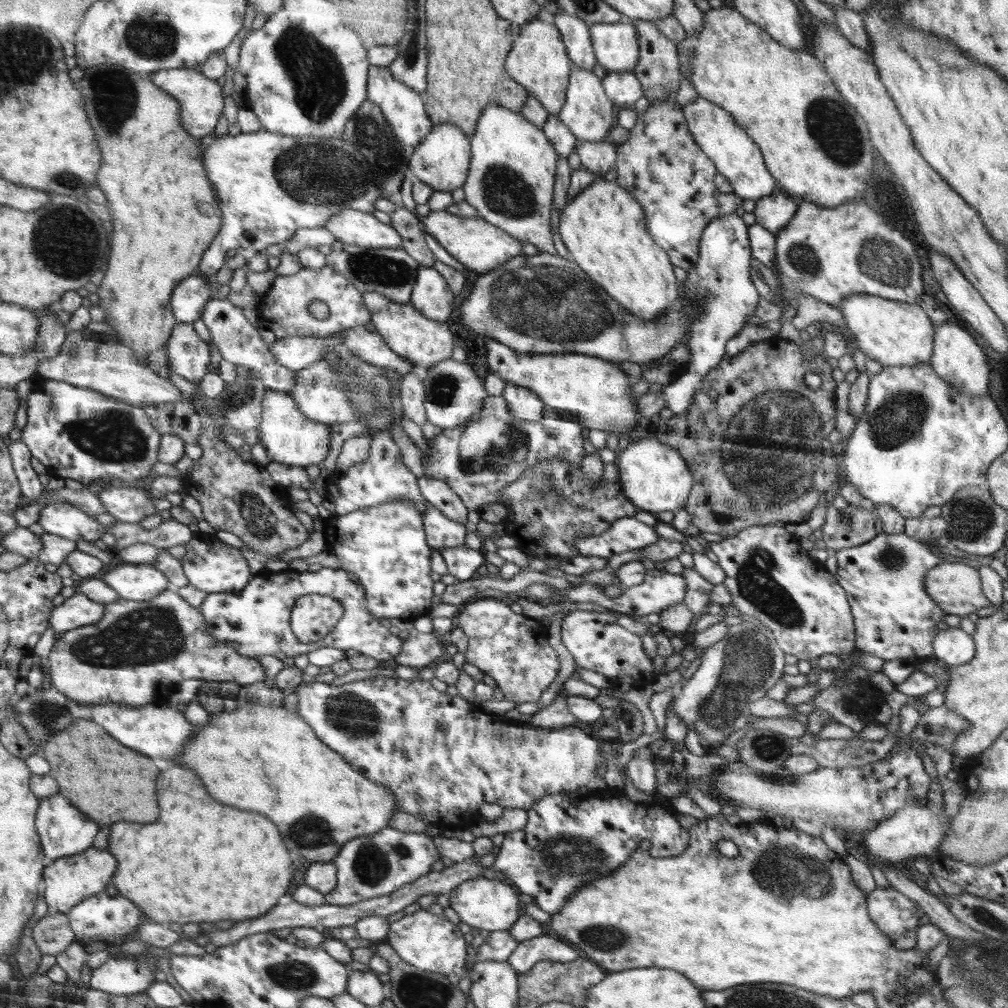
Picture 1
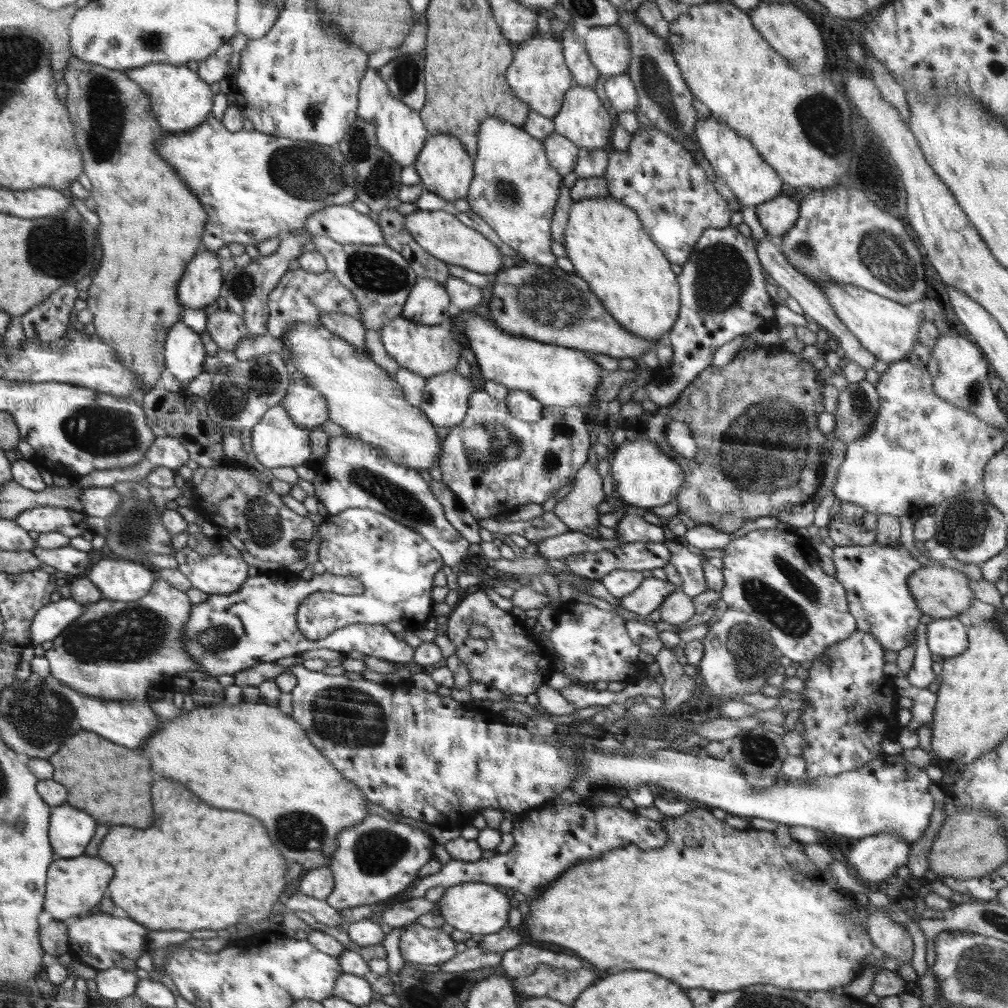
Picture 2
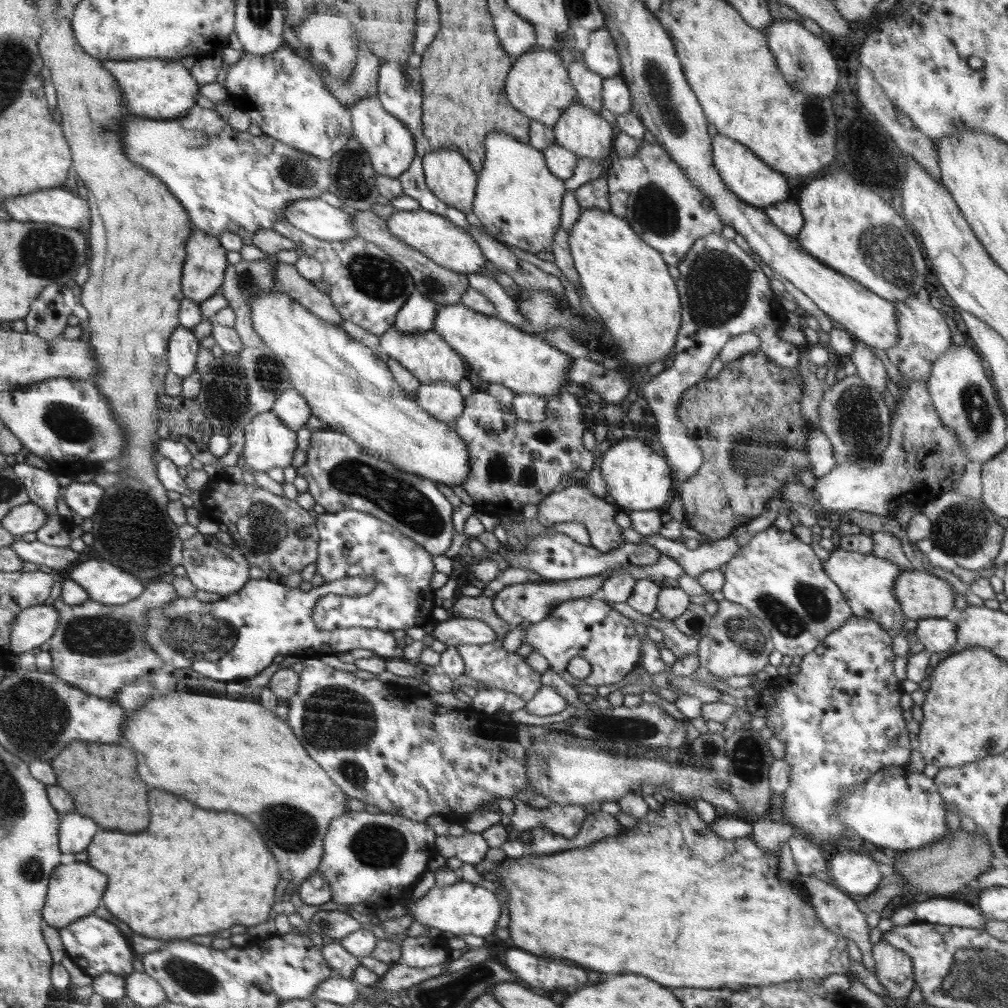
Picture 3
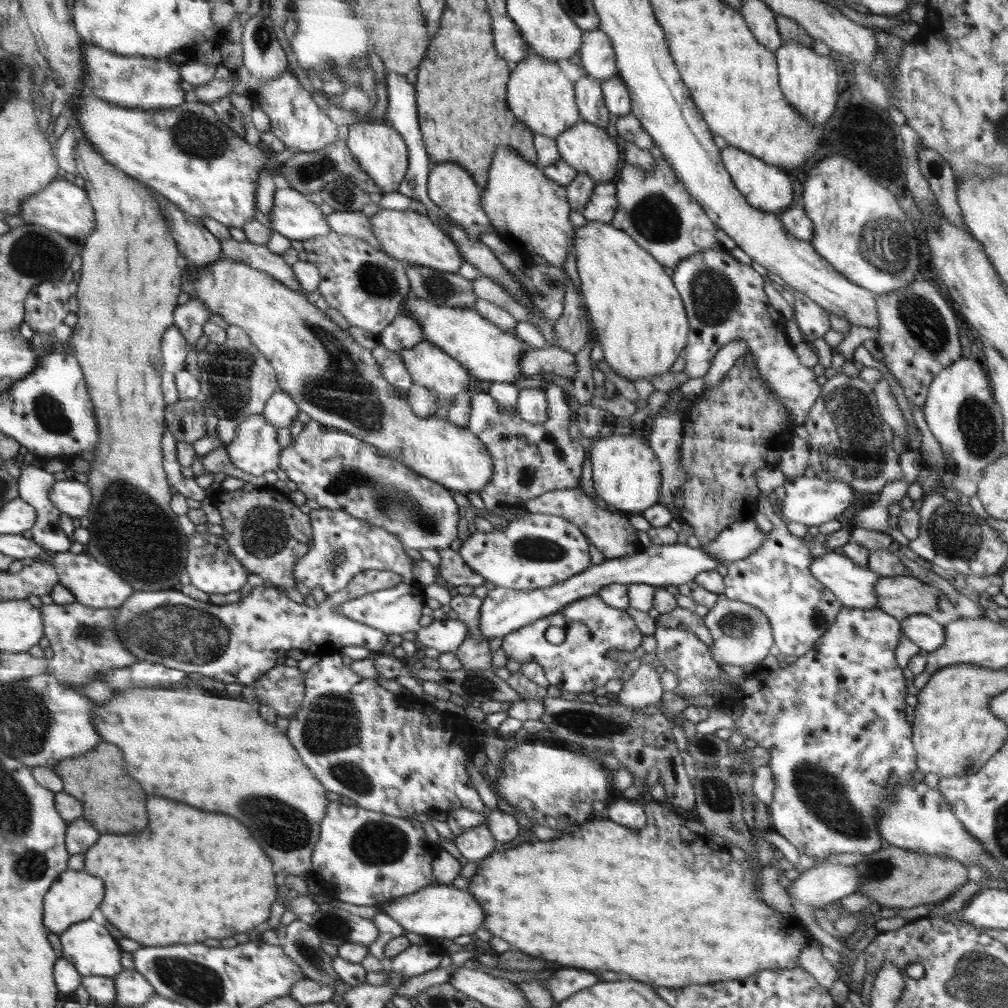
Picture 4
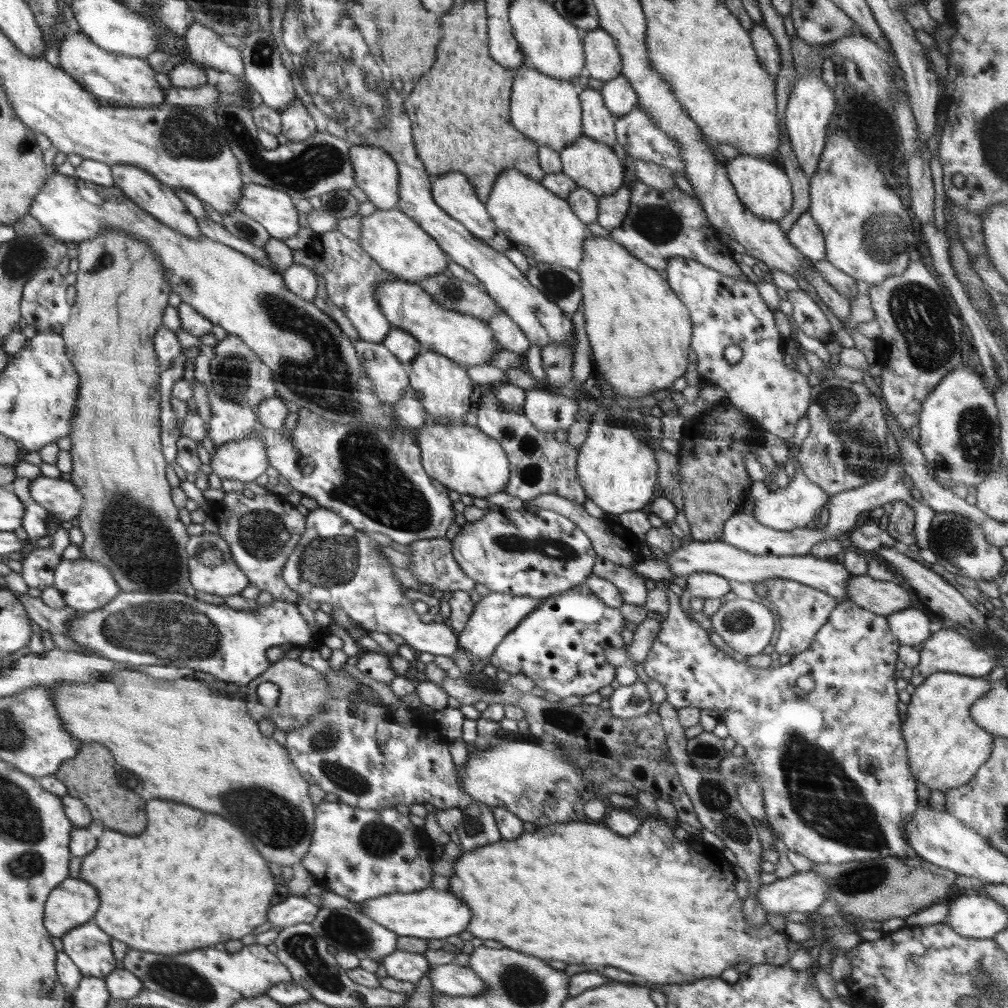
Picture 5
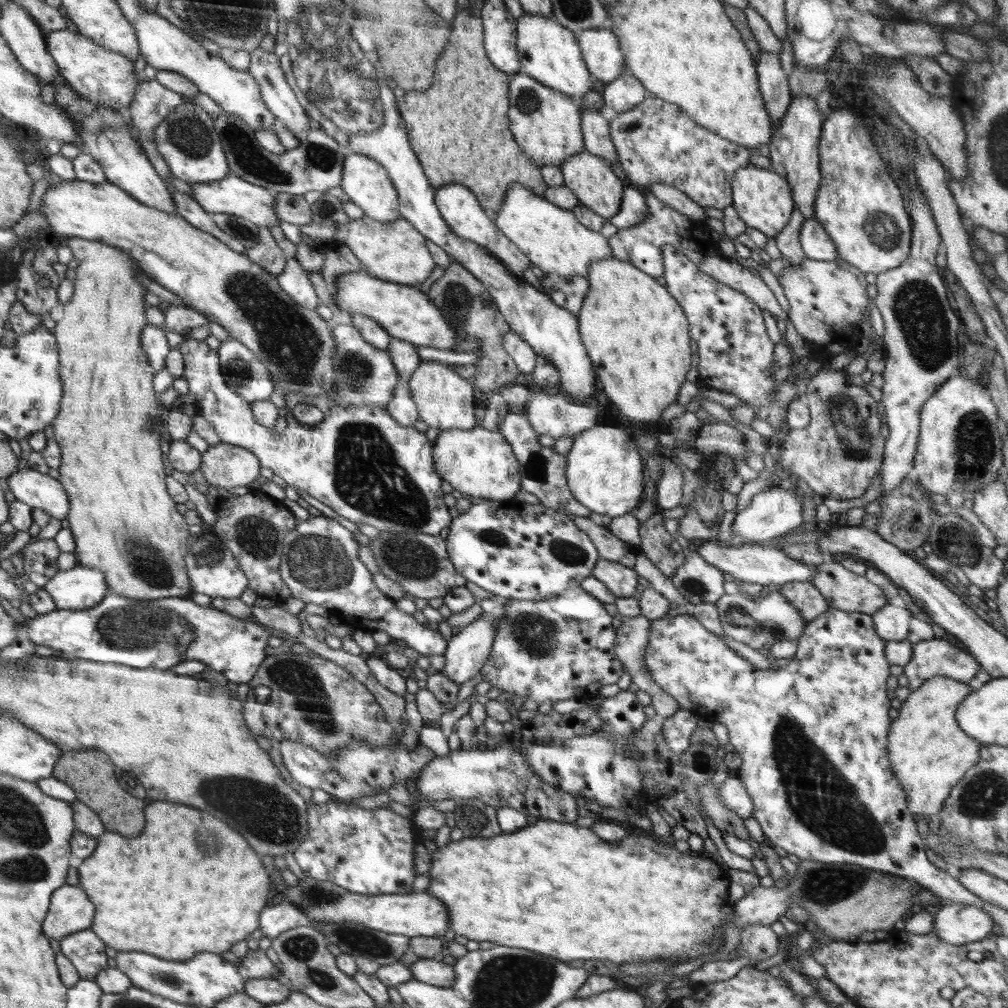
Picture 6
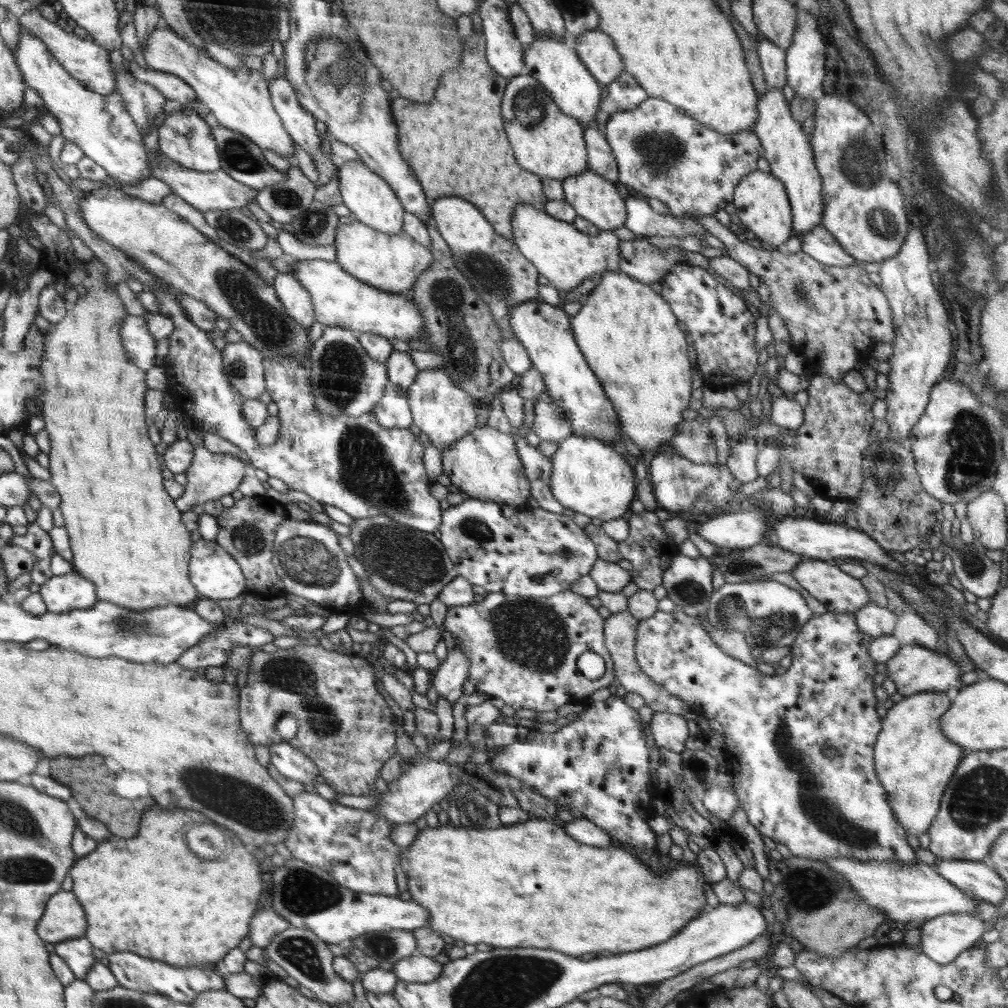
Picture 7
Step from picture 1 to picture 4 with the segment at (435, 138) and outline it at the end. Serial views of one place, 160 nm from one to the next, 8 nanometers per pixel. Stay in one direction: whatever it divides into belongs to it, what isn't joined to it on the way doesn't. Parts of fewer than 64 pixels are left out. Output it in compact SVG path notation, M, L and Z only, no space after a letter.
M442 162L431 166L427 178L427 193L434 204L440 206L452 220L457 220L467 234L479 237L481 233L497 233L482 205L482 190L476 186L471 173L456 162Z

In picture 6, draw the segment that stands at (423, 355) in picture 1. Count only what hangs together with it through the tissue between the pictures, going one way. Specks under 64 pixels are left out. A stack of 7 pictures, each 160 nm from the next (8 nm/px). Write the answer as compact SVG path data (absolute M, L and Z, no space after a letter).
M421 361L406 386L412 390L412 396L418 405L420 420L424 420L429 426L439 428L440 431L470 430L476 427L472 384L466 378L460 378L456 372L452 372L447 363Z

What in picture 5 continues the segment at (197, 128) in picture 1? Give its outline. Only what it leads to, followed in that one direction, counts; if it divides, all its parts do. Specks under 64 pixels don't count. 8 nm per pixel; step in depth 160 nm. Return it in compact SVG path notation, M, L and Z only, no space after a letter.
M82 32L67 33L63 42L60 42L59 51L59 67L67 71L80 86L91 91L91 93L96 96L96 99L104 106L146 108L162 105L164 104L164 100L166 100L166 90L158 86L158 82L154 80L154 70L140 57L103 50L102 47L98 47L94 42L91 42L88 35Z

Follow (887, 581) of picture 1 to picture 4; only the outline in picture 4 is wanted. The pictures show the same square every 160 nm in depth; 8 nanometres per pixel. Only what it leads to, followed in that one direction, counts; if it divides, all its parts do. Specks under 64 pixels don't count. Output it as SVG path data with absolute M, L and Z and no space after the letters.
M826 552L816 557L809 568L816 580L831 590L844 607L877 608L875 584L880 576L867 566L858 566L846 555Z

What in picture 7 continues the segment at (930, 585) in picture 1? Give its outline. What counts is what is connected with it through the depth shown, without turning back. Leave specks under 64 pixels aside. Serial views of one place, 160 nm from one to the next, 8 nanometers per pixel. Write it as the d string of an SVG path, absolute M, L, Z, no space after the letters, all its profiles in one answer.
M805 558L791 570L791 573L794 580L797 580L810 596L822 602L828 612L854 614L859 608L870 603L868 591L863 583L858 578L840 570L839 566L832 561Z

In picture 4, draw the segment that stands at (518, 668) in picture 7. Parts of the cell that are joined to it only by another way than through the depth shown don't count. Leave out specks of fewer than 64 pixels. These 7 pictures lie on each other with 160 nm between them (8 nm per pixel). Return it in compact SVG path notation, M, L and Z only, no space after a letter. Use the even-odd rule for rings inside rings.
M597 594L591 597L581 598L579 601L571 602L564 609L539 618L530 625L515 630L514 633L503 636L498 644L504 650L507 658L512 658L520 664L525 662L537 662L545 671L545 676L550 685L556 686L566 692L593 692L598 686L605 686L608 680L614 680L622 676L628 662L616 662L609 657L611 650L621 650L634 653L635 648L642 642L643 634L638 630L634 619L626 610L608 606ZM550 626L559 626L565 632L565 640L561 644L552 644L544 638L544 633Z

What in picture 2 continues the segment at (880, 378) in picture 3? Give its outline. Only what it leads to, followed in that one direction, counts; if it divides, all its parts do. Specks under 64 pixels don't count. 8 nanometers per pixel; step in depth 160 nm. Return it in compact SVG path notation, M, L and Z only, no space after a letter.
M767 235L767 237L756 244L755 249L757 258L763 266L763 271L766 271L766 273L778 283L778 286L786 289L790 297L796 299L796 302L802 307L803 316L815 322L821 329L826 329L831 337L839 342L839 348L844 351L848 360L856 362L860 368L866 371L870 370L870 368L874 366L874 362L876 362L877 358L869 350L866 350L864 346L861 345L861 342L844 326L844 324L842 324L838 317L836 317L834 309L830 307L829 302L822 294L822 291L820 291L820 288L814 286L810 280L786 262L778 241L772 239L770 235Z

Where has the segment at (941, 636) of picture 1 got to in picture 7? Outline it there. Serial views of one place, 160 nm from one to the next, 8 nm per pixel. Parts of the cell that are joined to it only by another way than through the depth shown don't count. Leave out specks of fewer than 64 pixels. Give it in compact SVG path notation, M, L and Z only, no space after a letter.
M874 603L859 608L853 615L856 626L874 638L891 635L897 621L897 615L888 606L882 607Z

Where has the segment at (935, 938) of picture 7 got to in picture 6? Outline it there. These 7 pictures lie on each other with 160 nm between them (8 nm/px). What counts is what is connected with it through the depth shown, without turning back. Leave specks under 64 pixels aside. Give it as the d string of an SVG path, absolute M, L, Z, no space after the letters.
M943 902L935 909L934 924L931 932L937 934L942 942L960 946L993 936L994 921L987 910L978 906L964 905L960 902Z

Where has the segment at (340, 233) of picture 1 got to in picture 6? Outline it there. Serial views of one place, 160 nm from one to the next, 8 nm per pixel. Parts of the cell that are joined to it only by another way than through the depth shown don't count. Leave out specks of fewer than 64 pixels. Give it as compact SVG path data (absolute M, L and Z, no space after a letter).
M230 172L223 180L214 181L208 184L192 185L193 199L200 204L200 206L209 213L228 213L241 216L246 220L250 220L258 226L270 226L277 224L279 215L275 213L275 195L271 194L262 186L246 182L243 178L236 176Z

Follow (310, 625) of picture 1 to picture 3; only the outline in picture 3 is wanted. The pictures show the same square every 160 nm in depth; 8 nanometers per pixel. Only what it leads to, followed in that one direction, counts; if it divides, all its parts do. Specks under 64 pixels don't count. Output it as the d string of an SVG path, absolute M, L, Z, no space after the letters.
M346 509L321 513L316 519L319 530L319 557L316 572L324 582L334 582L358 575L373 576L377 585L366 595L326 594L323 604L312 609L312 624L318 630L364 627L385 631L405 630L421 626L424 616L432 610L430 580L434 564L430 551L421 543L402 534L390 523L364 511Z

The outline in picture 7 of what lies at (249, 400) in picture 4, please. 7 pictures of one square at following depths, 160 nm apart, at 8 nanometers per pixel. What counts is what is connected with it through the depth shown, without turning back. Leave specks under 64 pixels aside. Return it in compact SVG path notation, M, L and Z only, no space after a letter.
M246 341L227 343L223 348L227 378L244 398L258 399L266 389L263 356Z

